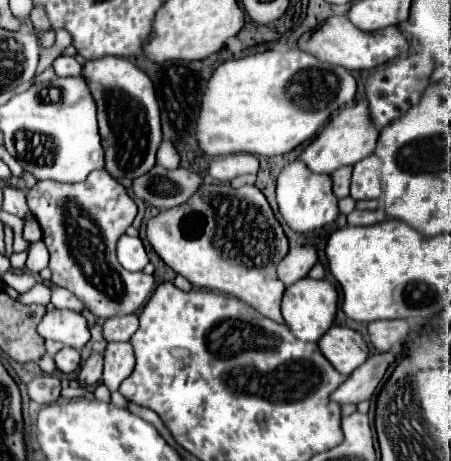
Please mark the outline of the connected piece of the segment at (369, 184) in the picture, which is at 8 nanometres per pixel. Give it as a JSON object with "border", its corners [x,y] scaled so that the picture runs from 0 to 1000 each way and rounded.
{"border":[[[816,336],[812,345],[803,345],[785,358],[780,397],[776,397],[776,427],[785,436],[838,432],[847,423],[838,362],[843,362],[843,345],[834,336]]]}

